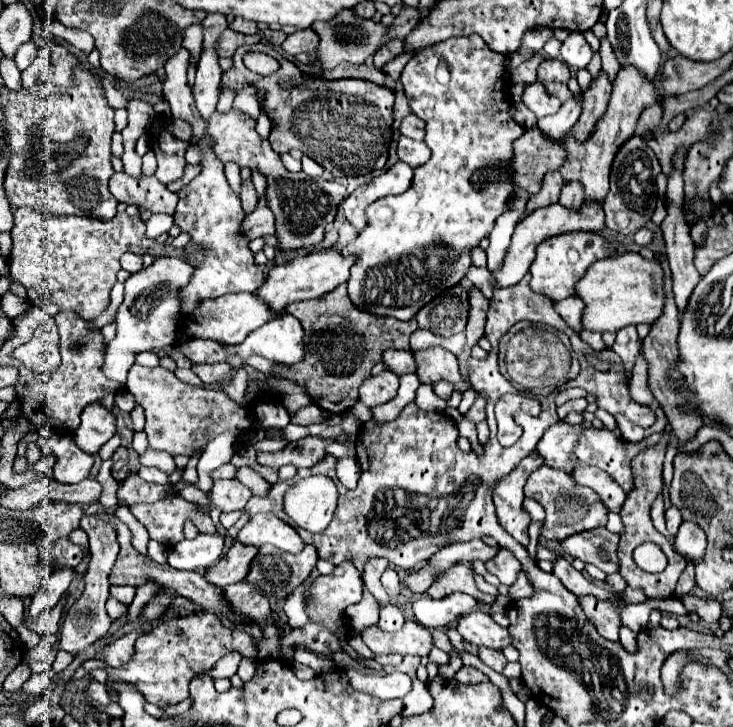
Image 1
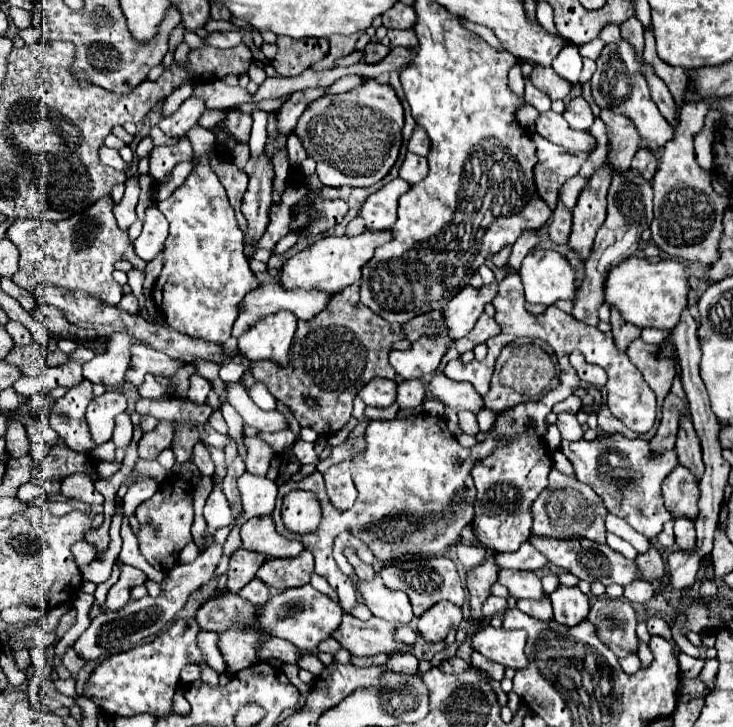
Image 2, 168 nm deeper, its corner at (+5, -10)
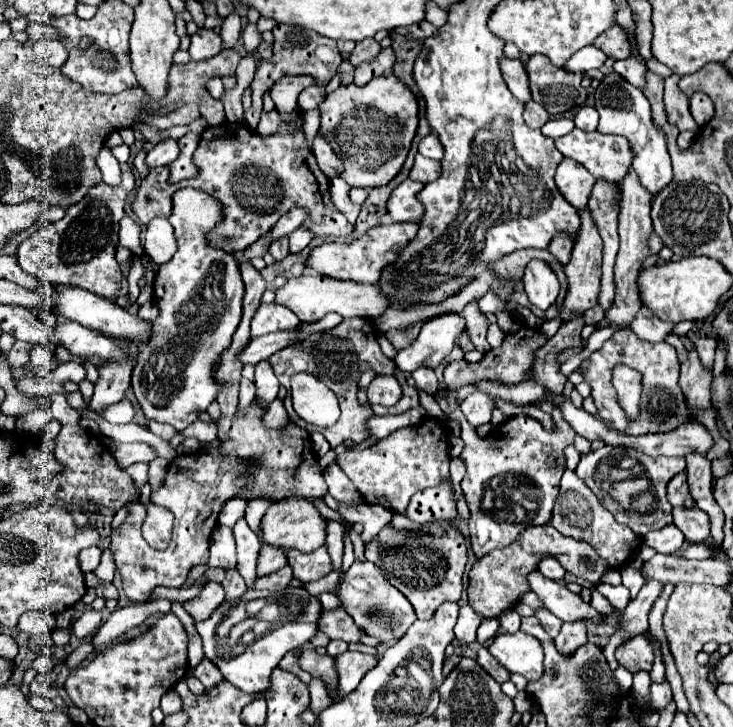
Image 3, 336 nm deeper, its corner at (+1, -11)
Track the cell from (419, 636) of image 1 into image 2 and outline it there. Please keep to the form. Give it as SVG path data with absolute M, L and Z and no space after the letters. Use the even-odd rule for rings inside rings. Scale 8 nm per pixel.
M343 614L341 626L333 634L333 638L337 638L337 642L345 650L359 658L411 652L411 644L395 638L393 622L385 622L383 618L371 618L363 622L353 618L351 614Z

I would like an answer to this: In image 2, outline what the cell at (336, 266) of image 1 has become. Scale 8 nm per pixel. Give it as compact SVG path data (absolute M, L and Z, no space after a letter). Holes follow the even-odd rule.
M387 230L363 232L353 238L347 238L347 236L323 238L285 262L283 270L279 272L279 284L287 290L299 290L299 288L301 290L327 290L327 294L337 294L343 288L359 282L361 266L373 258L373 252L377 246L389 240L391 240L391 234Z

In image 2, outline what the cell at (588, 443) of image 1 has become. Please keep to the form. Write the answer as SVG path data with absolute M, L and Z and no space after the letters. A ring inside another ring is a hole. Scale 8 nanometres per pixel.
M623 434L599 436L593 442L583 440L583 438L577 442L561 440L559 450L573 462L577 478L589 484L603 498L611 514L627 520L637 532L641 532L649 540L655 540L663 524L673 518L663 506L661 482L677 464L675 452L659 454L651 462L647 442L641 438L631 440L631 438L625 438Z

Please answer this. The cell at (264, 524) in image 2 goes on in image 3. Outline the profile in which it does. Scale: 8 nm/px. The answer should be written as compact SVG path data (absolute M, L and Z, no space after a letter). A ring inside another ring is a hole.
M287 497L281 499L277 503L273 503L267 513L263 515L263 541L269 545L277 545L277 547L285 547L285 549L297 549L303 553L315 551L321 545L325 545L325 537L327 537L327 529L325 529L327 519L319 513L319 509L313 505L313 501L309 499L301 499L301 497Z

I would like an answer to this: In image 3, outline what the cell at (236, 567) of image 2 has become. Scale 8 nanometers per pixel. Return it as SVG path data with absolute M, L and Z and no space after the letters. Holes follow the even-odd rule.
M269 543L261 545L259 563L257 563L257 577L279 571L285 565L287 565L287 555L285 555L283 547L275 547L275 545L269 545Z

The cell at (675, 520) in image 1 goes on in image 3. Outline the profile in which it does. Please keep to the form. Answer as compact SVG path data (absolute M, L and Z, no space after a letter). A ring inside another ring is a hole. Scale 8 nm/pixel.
M667 525L663 529L647 533L645 545L653 547L659 553L677 553L685 545L685 537L675 525Z

